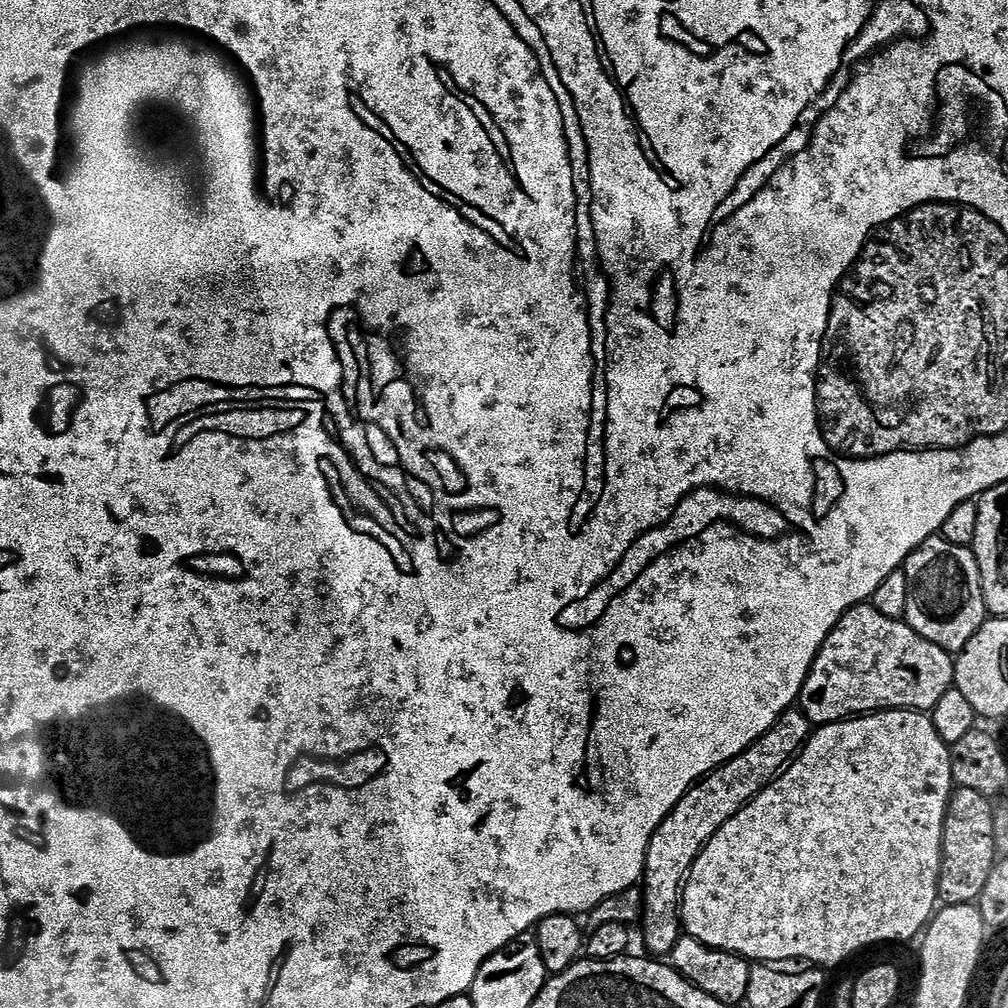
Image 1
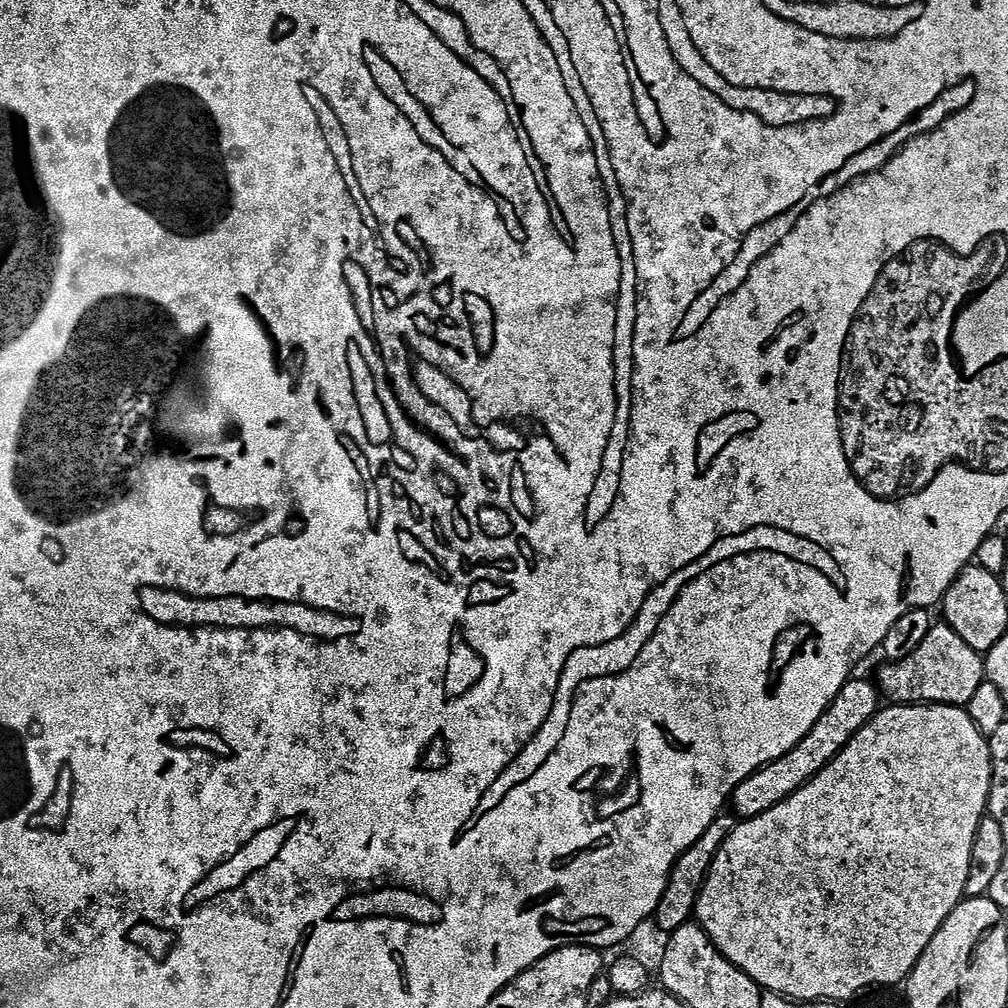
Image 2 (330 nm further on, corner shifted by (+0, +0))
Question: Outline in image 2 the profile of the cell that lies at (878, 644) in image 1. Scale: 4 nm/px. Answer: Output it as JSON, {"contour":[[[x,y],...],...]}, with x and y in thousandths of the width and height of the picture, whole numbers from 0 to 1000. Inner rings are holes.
{"contour":[[[926,618],[923,629],[915,636],[915,641],[903,649],[903,653],[878,658],[873,667],[871,682],[878,691],[881,690],[886,699],[890,698],[946,698],[959,700],[970,681],[978,674],[976,666],[977,652],[968,647],[941,619]]]}

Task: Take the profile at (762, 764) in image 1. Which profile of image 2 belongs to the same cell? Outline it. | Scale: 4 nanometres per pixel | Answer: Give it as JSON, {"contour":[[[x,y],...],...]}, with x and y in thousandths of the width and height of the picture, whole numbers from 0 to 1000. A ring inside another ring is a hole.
{"contour":[[[846,673],[838,677],[837,684],[831,688],[831,692],[827,692],[827,696],[823,696],[823,700],[817,705],[815,712],[812,712],[808,724],[804,724],[804,728],[800,728],[800,732],[796,732],[796,736],[792,736],[792,740],[788,744],[784,744],[780,748],[776,748],[776,752],[756,760],[751,766],[744,768],[744,772],[740,772],[740,776],[736,776],[730,781],[724,795],[725,801],[730,801],[729,809],[741,812],[760,808],[760,804],[764,804],[768,800],[772,800],[772,796],[784,792],[793,782],[800,780],[800,776],[804,776],[810,771],[837,743],[839,736],[843,736],[843,732],[847,732],[847,728],[851,728],[851,724],[855,724],[855,720],[859,720],[859,716],[863,716],[863,712],[869,710],[874,701],[875,688],[866,676],[864,679],[861,675]]]}

